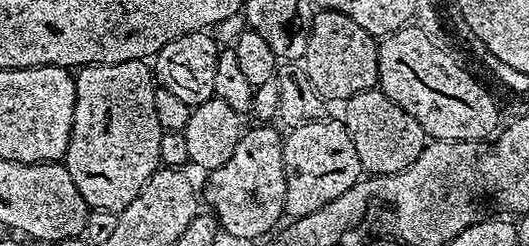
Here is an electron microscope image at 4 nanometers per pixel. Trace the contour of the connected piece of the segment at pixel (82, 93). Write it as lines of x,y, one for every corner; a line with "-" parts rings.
144,60
121,61
120,63
93,63
90,67
78,68
75,75
75,108
73,129
69,137
69,149
65,166
77,193
86,201
88,208
97,211
123,211
141,193
145,181
153,177
161,164
161,137
163,130
157,121
157,109
153,109
156,80
153,71

